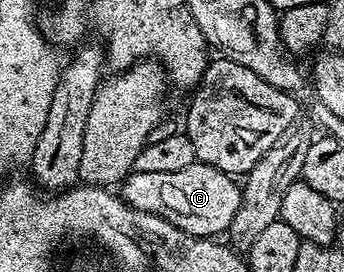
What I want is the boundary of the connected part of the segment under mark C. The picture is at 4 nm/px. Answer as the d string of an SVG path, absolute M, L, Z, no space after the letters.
M196 160L191 167L183 167L183 171L132 172L121 182L119 196L131 207L146 209L151 215L159 215L163 219L167 219L167 223L179 227L179 231L183 231L187 235L213 239L229 230L231 219L235 219L235 213L241 206L241 185L233 181L236 180L230 174Z

